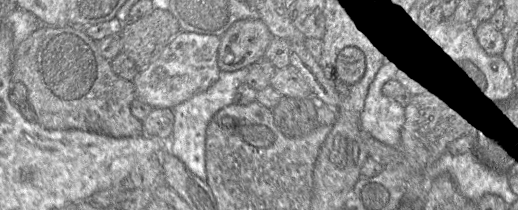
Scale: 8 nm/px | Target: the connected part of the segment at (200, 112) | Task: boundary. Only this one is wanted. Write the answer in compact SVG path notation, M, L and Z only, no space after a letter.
M249 67L233 72L220 71L218 79L207 90L171 108L174 113L174 128L164 150L180 159L193 174L205 182L207 180L205 167L207 125L220 109L234 103L237 88L245 83L248 72Z

